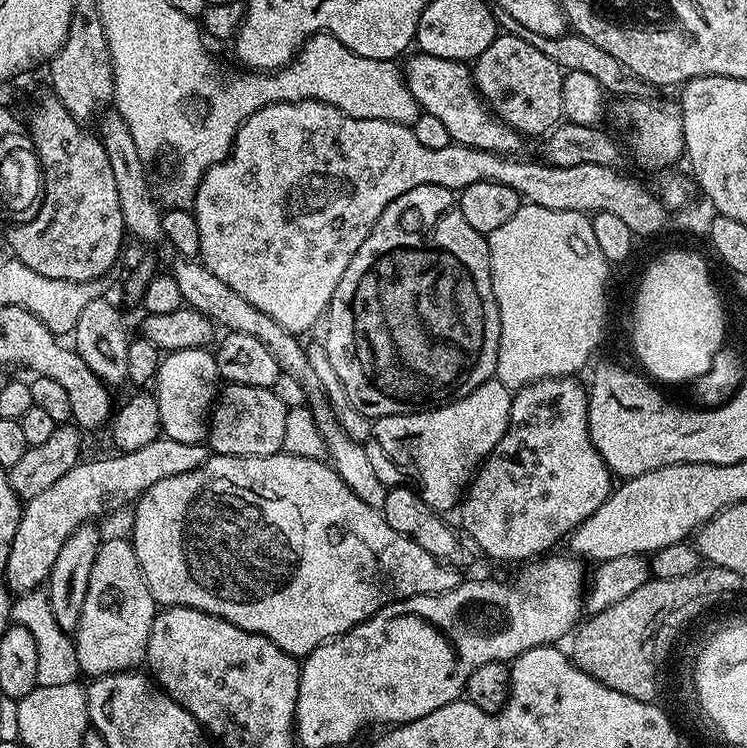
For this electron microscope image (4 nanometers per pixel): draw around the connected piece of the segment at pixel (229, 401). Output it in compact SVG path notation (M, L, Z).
M225 383L210 413L206 443L217 456L272 456L283 449L288 409L270 388Z

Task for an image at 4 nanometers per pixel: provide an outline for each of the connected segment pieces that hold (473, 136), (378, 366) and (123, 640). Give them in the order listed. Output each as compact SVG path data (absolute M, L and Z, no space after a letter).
M417 51L415 55L409 55L408 65L403 65L404 81L408 83L410 94L414 94L423 111L434 114L434 118L442 118L455 143L487 152L519 153L516 151L522 143L520 133L515 132L508 124L503 124L480 99L480 92L472 80L472 69L467 63L438 58L429 52Z
M437 184L414 186L414 190L406 190L406 194L394 198L394 202L390 202L390 206L382 210L366 242L362 242L354 258L350 258L350 266L346 266L346 274L342 274L332 300L328 304L326 324L327 320L328 333L324 336L324 352L328 355L328 364L332 367L337 382L344 387L353 410L361 412L362 415L368 416L367 418L411 416L414 412L435 408L442 404L453 404L456 400L466 398L466 394L478 390L482 382L495 377L500 337L500 311L498 302L494 298L490 250L485 233L474 230L474 226L470 226L470 222L462 218L458 196L453 189L443 188Z
M105 539L98 550L98 558L94 558L94 570L90 570L86 602L82 602L82 614L74 633L81 673L95 678L139 669L148 654L152 620L157 611L156 599L150 594L150 586L131 543L127 539Z

